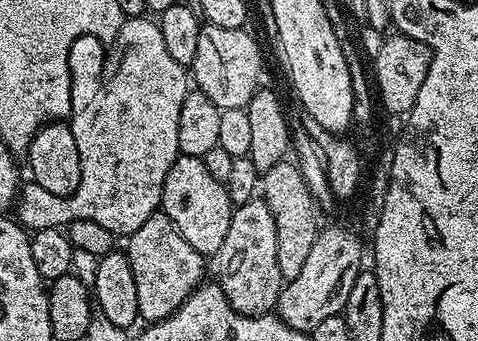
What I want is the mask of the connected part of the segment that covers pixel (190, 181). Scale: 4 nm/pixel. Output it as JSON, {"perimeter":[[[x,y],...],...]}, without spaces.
{"perimeter":[[[182,154],[172,168],[168,168],[160,210],[172,224],[176,224],[176,232],[180,232],[196,252],[203,256],[217,255],[220,244],[224,244],[224,236],[228,236],[228,224],[232,224],[235,209],[226,191],[226,183],[215,180],[208,168],[204,168],[201,158]]]}

